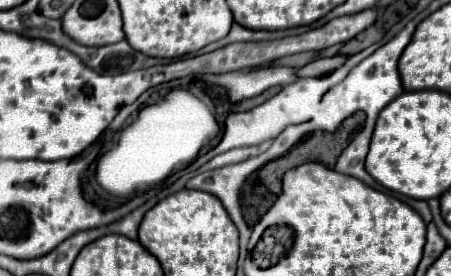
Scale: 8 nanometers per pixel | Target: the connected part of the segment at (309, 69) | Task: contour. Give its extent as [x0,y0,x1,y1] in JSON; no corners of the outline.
[297,55,345,77]

